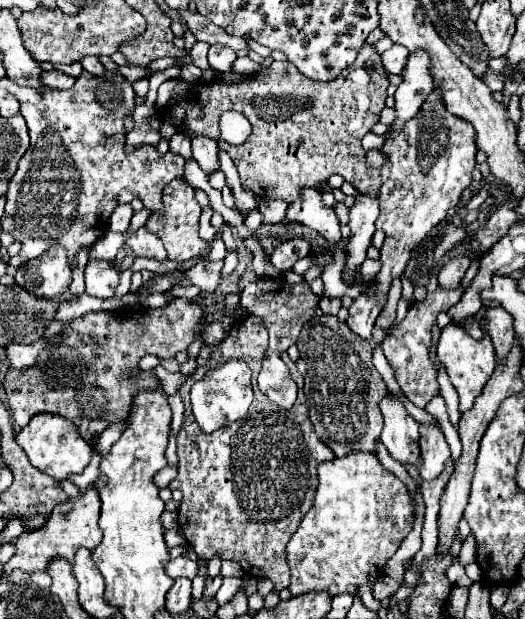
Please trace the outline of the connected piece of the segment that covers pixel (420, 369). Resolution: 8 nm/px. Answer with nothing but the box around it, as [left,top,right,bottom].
[381,287,461,407]

